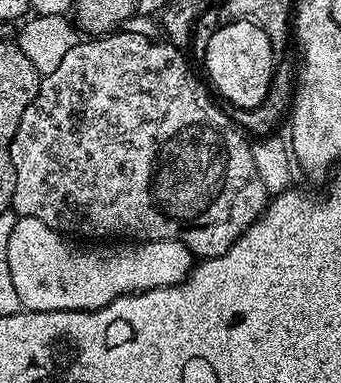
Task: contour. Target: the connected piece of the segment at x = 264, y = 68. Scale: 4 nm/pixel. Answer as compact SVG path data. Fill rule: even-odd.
M240 20L216 25L211 39L207 42L207 51L203 58L207 61L207 74L215 85L214 93L232 102L232 107L251 110L265 100L269 92L271 77L277 65L277 51L269 44L269 36L256 22Z

